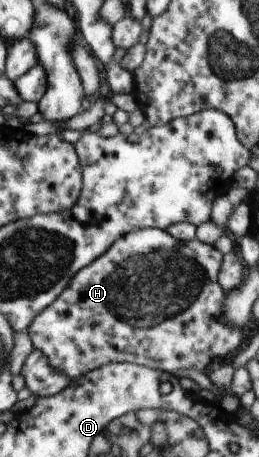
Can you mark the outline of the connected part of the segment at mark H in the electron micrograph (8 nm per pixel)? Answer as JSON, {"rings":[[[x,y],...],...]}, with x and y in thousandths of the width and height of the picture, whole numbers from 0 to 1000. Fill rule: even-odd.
{"rings":[[[556,499],[490,510],[486,516],[463,519],[444,532],[398,554],[363,575],[336,580],[317,593],[301,595],[274,619],[247,632],[239,646],[185,667],[162,685],[135,694],[131,707],[104,720],[116,729],[116,742],[131,761],[162,768],[185,790],[224,816],[263,821],[270,832],[293,832],[301,825],[317,829],[336,816],[367,807],[394,805],[398,799],[494,792],[533,796],[587,807],[625,810],[649,816],[672,816],[695,807],[757,807],[780,816],[803,818],[819,803],[834,799],[830,786],[869,786],[873,777],[919,764],[927,755],[927,733],[934,720],[927,716],[896,716],[880,711],[876,694],[869,691],[869,654],[876,650],[861,626],[834,619],[834,602],[842,593],[857,593],[857,554],[834,540],[811,540],[799,532],[768,523],[726,527],[695,527],[687,521],[664,519],[645,503],[610,499]]]}

